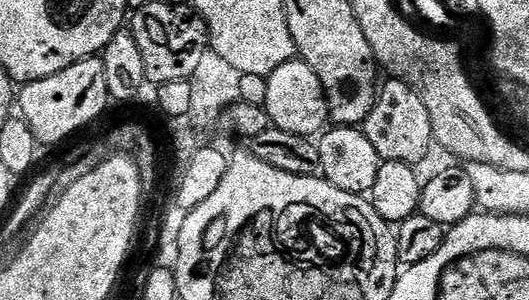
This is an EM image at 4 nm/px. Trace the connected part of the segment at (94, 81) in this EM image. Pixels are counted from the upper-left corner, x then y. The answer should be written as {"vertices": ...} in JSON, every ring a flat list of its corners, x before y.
{"vertices":[[102,58,82,59,53,77,41,81,22,84,17,91,17,111,22,119,33,129,40,145,63,143,70,135,78,133,82,127,90,125,94,119,103,115,109,104,107,86,105,85,105,65]]}

